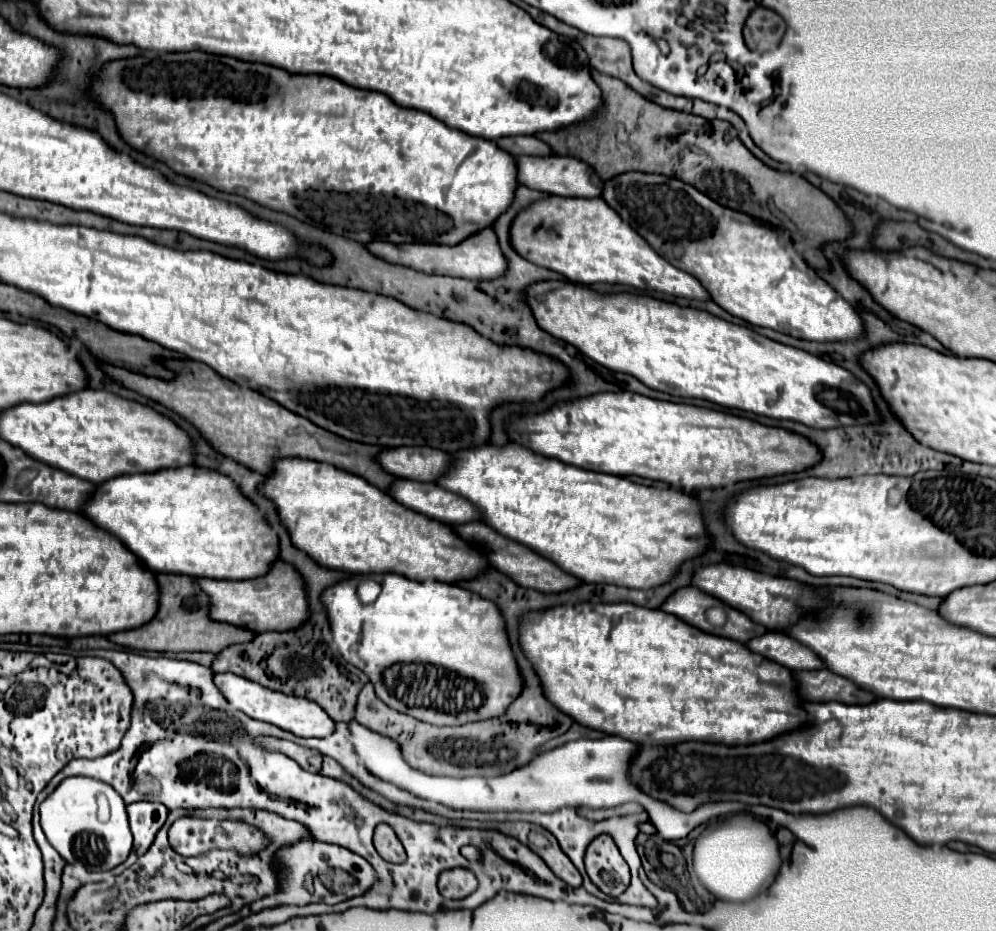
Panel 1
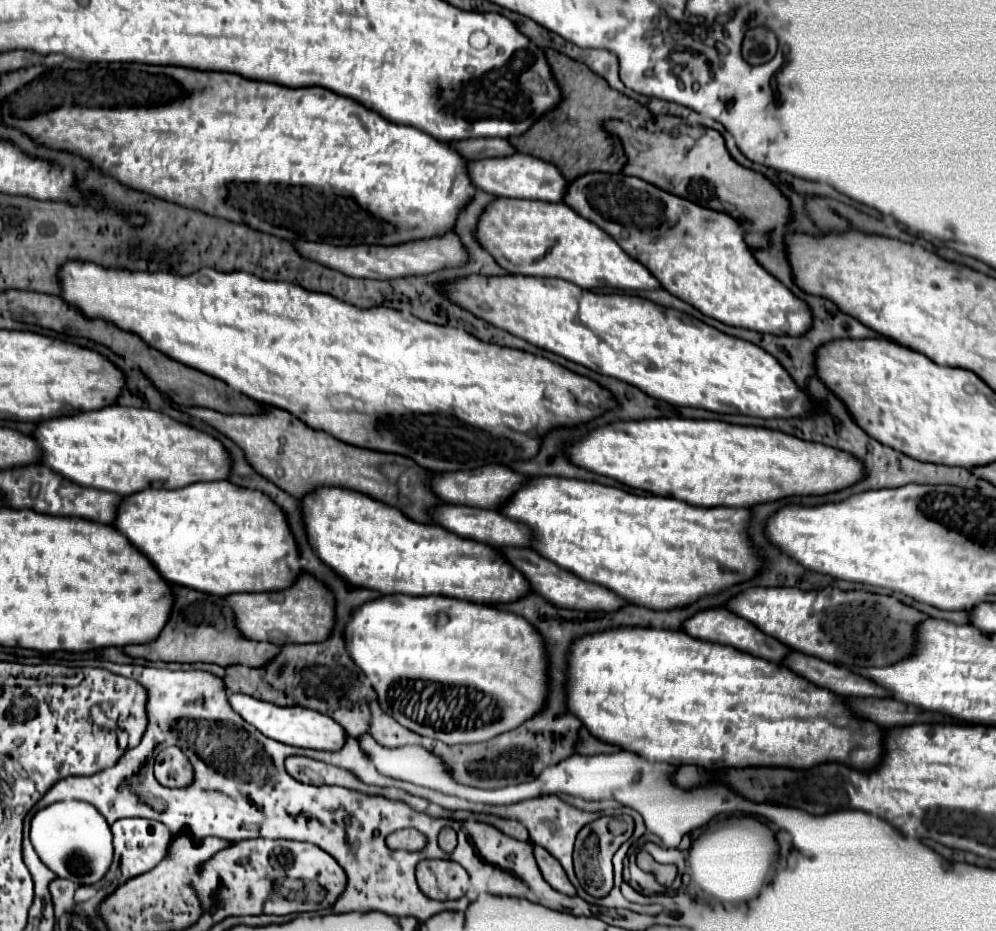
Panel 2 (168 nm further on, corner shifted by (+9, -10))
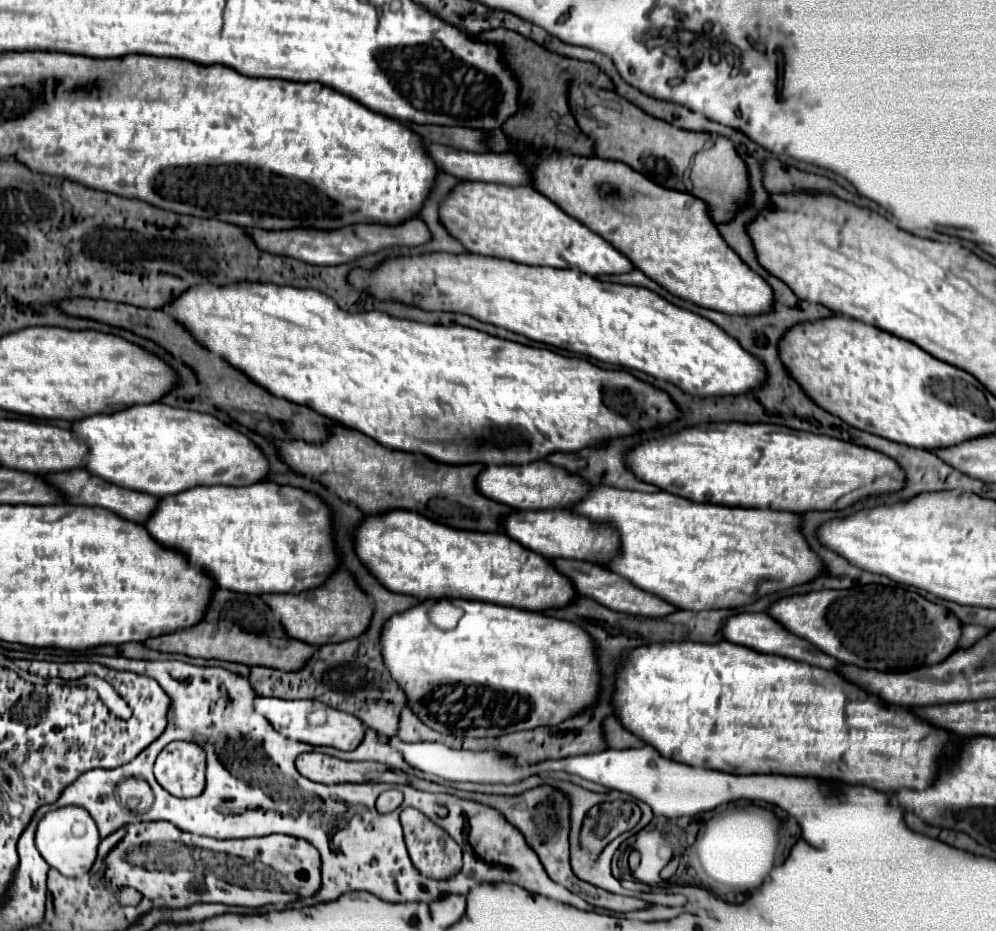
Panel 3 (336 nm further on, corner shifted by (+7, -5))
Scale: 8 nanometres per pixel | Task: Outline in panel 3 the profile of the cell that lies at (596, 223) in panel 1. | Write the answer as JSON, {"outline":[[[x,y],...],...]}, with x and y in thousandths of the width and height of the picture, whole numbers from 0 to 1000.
{"outline":[[[464,194],[448,209],[440,229],[442,240],[472,272],[502,276],[526,285],[580,289],[594,298],[635,291],[635,282],[622,270],[618,270],[582,237],[564,229],[560,220],[534,201]]]}

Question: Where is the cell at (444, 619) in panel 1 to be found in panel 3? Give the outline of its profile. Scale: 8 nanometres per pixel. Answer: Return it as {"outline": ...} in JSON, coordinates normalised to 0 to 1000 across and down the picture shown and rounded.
{"outline":[[[454,643],[452,646],[458,652],[466,654],[466,663],[460,667],[460,671],[452,678],[440,676],[438,671],[432,669],[430,654],[436,650],[436,646],[426,646],[424,650],[410,654],[392,667],[388,667],[384,676],[384,704],[386,712],[390,714],[390,721],[394,729],[408,742],[410,747],[410,759],[434,783],[448,787],[448,789],[458,789],[458,792],[502,792],[510,789],[516,785],[528,785],[528,783],[538,783],[538,781],[554,781],[562,779],[564,774],[584,766],[588,759],[598,757],[602,749],[602,716],[600,716],[600,704],[598,704],[598,693],[596,686],[580,671],[564,665],[556,665],[538,656],[522,656],[516,652],[504,652],[504,650],[494,650],[494,648],[482,648],[482,646],[468,646],[468,643]]]}

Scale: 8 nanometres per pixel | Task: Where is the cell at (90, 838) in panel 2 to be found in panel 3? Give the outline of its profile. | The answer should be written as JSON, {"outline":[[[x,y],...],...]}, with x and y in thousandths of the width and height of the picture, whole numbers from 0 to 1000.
{"outline":[[[62,867],[62,869],[46,873],[44,880],[38,884],[36,912],[40,914],[44,925],[50,931],[58,933],[62,940],[76,942],[76,940],[88,938],[96,925],[98,905],[100,905],[100,897],[98,897],[96,884],[92,884],[92,878],[88,878],[86,869]]]}

